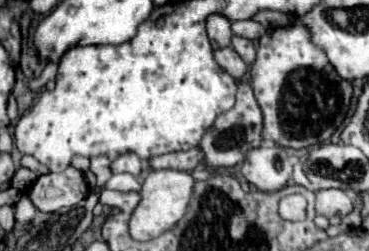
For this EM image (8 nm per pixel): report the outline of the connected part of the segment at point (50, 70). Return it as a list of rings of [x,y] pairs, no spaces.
[[[47,64],[47,68],[43,70],[43,74],[41,74],[41,78],[39,78],[39,82],[35,82],[31,88],[33,90],[39,90],[39,88],[43,88],[45,84],[47,84],[47,80],[53,80],[56,78],[58,66],[55,64]]]

